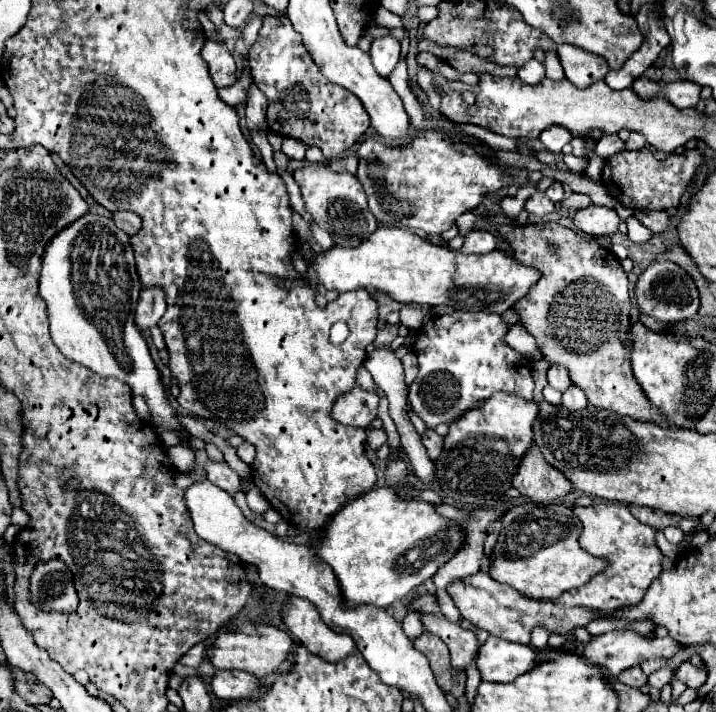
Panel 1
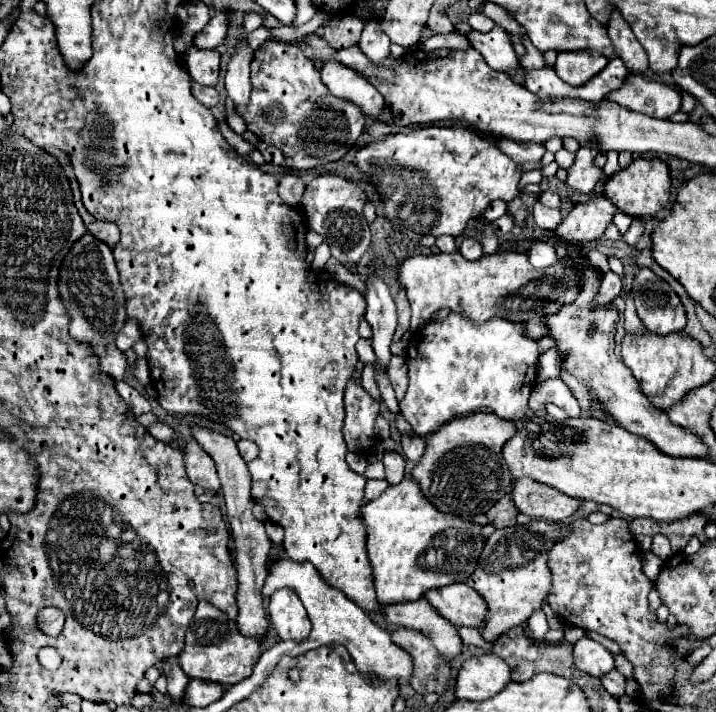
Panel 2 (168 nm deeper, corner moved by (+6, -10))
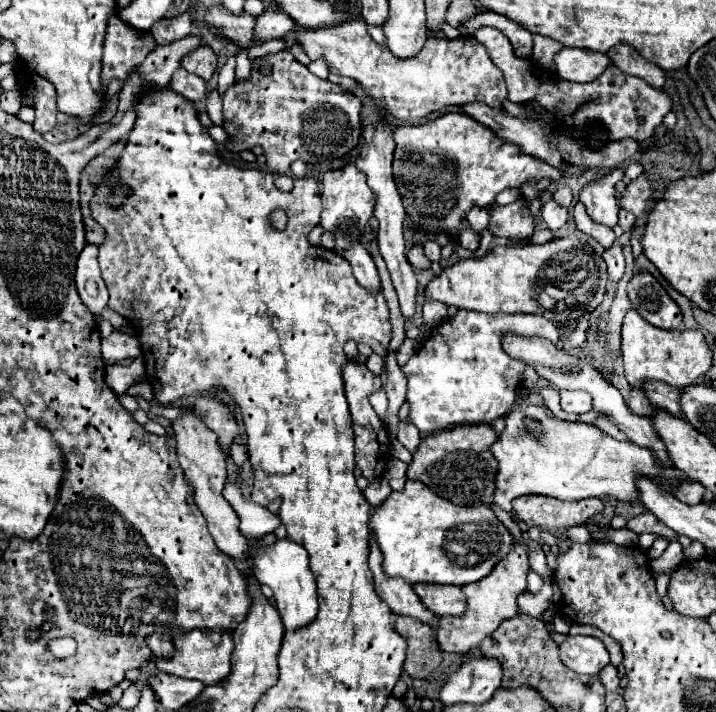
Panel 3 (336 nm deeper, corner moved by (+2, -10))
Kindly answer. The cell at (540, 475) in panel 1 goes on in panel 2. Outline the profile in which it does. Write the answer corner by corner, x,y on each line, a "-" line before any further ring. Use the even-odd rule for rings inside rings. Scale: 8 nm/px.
531,478
515,482
513,502
521,514
549,522
563,522
579,508
579,500
573,500
545,484
535,484

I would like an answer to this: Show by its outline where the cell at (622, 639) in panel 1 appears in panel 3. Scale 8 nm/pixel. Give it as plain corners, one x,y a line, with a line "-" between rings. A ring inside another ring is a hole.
569,636
561,644
561,660
577,674
599,674
609,664
609,652
599,638

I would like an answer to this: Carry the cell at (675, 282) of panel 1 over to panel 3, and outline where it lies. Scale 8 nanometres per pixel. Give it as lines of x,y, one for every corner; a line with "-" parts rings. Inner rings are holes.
637,272
629,284
627,294
633,308
653,326
663,330
677,330
683,324
683,314
677,302
649,272

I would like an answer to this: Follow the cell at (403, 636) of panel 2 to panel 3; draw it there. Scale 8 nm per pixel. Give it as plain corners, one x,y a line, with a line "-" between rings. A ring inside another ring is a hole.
399,616
395,620
395,630
407,642
407,658
405,672
411,678
427,678
431,676
439,664
443,662
443,652
435,638
431,626
425,626
413,618

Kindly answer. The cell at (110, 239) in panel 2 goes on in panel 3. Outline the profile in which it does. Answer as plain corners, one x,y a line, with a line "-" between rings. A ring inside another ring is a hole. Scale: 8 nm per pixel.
85,218
83,222
85,222
87,242
91,242
91,244
103,244
103,240
105,240
105,230
103,230
97,222
93,222
93,218

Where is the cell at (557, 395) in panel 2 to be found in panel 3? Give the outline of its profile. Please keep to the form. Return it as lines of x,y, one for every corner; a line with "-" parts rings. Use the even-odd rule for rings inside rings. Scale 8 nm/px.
560,390
560,405
569,414
583,414
591,410
591,396
581,390

